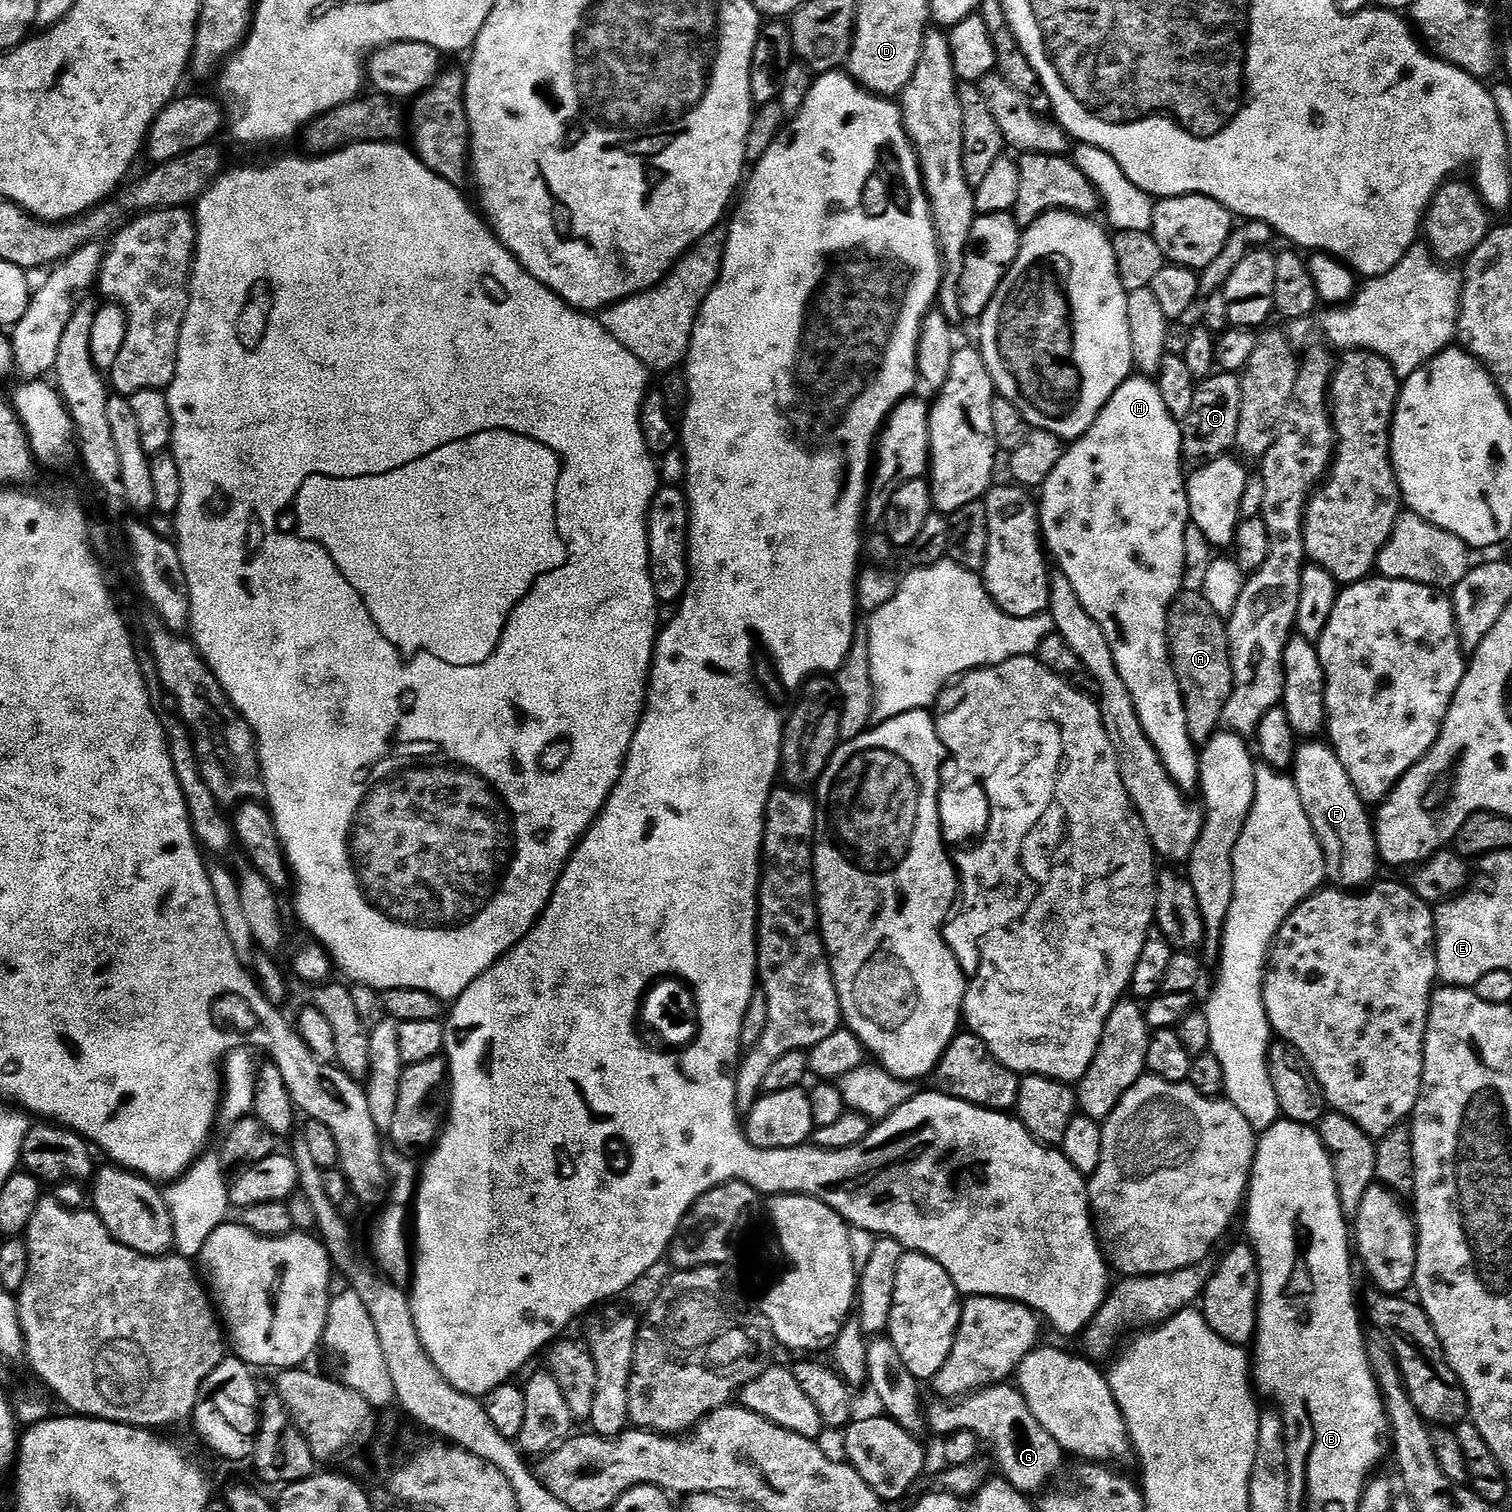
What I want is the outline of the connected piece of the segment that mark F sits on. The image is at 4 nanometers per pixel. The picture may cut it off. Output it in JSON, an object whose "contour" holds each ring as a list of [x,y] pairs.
{"contour":[[[1304,742],[1297,747],[1296,756],[1290,767],[1291,775],[1296,781],[1296,789],[1302,798],[1302,806],[1310,818],[1310,826],[1320,840],[1324,851],[1324,871],[1329,885],[1339,886],[1345,890],[1363,890],[1377,879],[1376,864],[1376,829],[1373,817],[1370,815],[1369,805],[1354,790],[1354,782],[1350,782],[1350,774],[1342,762],[1338,762],[1338,754],[1333,750],[1331,743]]]}

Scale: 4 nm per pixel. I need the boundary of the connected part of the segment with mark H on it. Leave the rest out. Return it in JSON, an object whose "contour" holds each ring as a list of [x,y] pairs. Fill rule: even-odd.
{"contour":[[[1133,374],[1122,382],[1122,386],[1118,386],[1118,390],[1114,390],[1110,402],[1106,402],[1106,406],[1100,411],[1094,422],[1094,426],[1090,426],[1090,430],[1086,430],[1086,434],[1082,434],[1065,447],[1062,462],[1058,462],[1058,466],[1054,466],[1054,471],[1050,473],[1050,478],[1046,478],[1042,489],[1044,497],[1041,495],[1038,503],[1040,530],[1055,567],[1062,574],[1066,574],[1066,578],[1070,578],[1070,586],[1074,586],[1074,594],[1078,594],[1078,602],[1082,602],[1082,606],[1086,606],[1086,614],[1090,614],[1090,618],[1094,618],[1094,622],[1098,622],[1098,626],[1106,634],[1106,642],[1110,642],[1110,654],[1114,654],[1114,666],[1118,666],[1118,674],[1122,674],[1122,682],[1126,682],[1126,690],[1130,690],[1130,698],[1134,702],[1138,722],[1142,722],[1142,730],[1146,734],[1146,738],[1150,738],[1154,750],[1158,750],[1170,778],[1174,778],[1176,785],[1185,794],[1192,794],[1200,786],[1200,753],[1198,745],[1190,738],[1184,699],[1180,693],[1180,679],[1172,668],[1172,658],[1168,651],[1168,611],[1185,587],[1184,539],[1190,523],[1188,486],[1183,456],[1184,434],[1181,421],[1174,419],[1170,410],[1166,410],[1166,401],[1162,398],[1162,390],[1158,390],[1155,379],[1143,374]]]}

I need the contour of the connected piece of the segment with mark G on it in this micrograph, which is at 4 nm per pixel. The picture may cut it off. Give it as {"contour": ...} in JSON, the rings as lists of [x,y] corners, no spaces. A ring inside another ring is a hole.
{"contour":[[[1005,1382],[1003,1384],[991,1384],[989,1388],[979,1388],[976,1392],[971,1392],[969,1396],[961,1396],[954,1400],[946,1400],[943,1398],[933,1399],[933,1404],[930,1403],[926,1408],[926,1424],[929,1429],[933,1428],[934,1431],[937,1432],[940,1438],[949,1436],[950,1434],[954,1434],[955,1432],[969,1432],[970,1434],[974,1434],[977,1438],[980,1439],[981,1445],[986,1446],[987,1451],[988,1448],[992,1451],[992,1456],[996,1459],[996,1468],[999,1475],[1006,1482],[1010,1482],[1010,1486],[1014,1486],[1019,1490],[1019,1492],[1023,1492],[1025,1494],[1033,1494],[1032,1492],[1037,1492],[1037,1494],[1043,1493],[1045,1489],[1049,1487],[1048,1484],[1052,1479],[1055,1478],[1056,1475],[1060,1472],[1060,1467],[1064,1464],[1064,1459],[1066,1459],[1066,1453],[1062,1446],[1058,1446],[1058,1442],[1054,1442],[1054,1438],[1050,1438],[1049,1432],[1046,1430],[1046,1426],[1042,1426],[1042,1422],[1038,1422],[1038,1418],[1034,1418],[1034,1414],[1030,1410],[1030,1406],[1026,1402],[1026,1398],[1020,1393],[1020,1389],[1013,1386],[1011,1383]]]}

